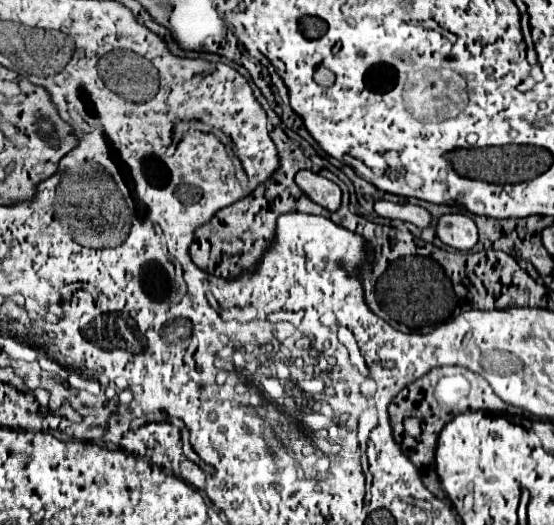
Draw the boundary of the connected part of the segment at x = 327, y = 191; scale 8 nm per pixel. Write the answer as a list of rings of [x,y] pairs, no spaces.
[[[300,170],[295,175],[295,182],[312,201],[322,205],[328,211],[336,211],[340,207],[340,187],[330,179],[322,177],[310,170]]]

